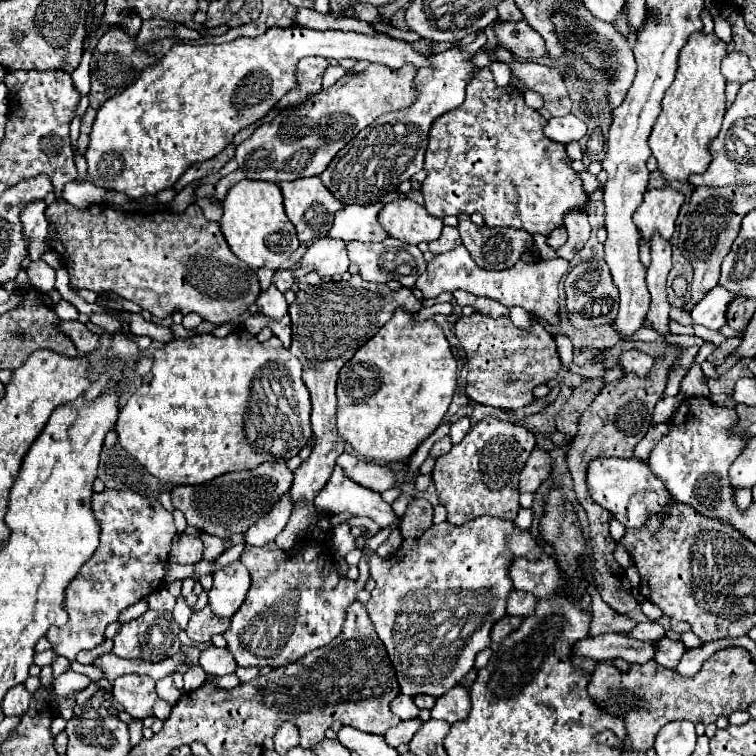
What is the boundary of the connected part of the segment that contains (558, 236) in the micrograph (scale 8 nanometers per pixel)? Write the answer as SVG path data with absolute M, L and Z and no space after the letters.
M560 225L558 229L554 229L550 235L548 235L548 245L552 245L554 249L558 249L560 245L564 245L564 241L566 241L566 227L564 225Z

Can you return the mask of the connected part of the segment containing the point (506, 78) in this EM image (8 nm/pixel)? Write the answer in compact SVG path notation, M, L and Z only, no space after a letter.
M493 62L489 68L493 74L495 83L499 87L504 87L510 84L511 71L506 64L501 62Z

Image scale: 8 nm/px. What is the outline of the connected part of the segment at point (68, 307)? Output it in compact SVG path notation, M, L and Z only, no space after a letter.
M64 299L54 307L54 313L58 315L58 319L78 319L78 309Z

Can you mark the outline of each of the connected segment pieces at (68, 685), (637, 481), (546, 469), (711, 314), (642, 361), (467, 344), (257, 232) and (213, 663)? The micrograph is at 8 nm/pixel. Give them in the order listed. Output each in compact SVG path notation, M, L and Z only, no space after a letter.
M68 669L60 677L56 677L54 689L56 689L56 695L58 697L66 697L72 691L80 691L80 689L88 687L88 683L90 683L90 679L86 675L80 675L80 673L74 673L72 669Z
M592 459L586 471L590 497L606 507L624 527L642 527L652 513L662 513L664 505L672 503L664 483L654 477L646 463L638 459Z
M536 447L520 473L520 491L534 493L552 475L552 455Z
M714 287L706 293L706 297L702 297L694 309L690 311L692 321L696 325L704 325L708 329L718 331L722 325L726 325L726 307L728 303L734 299L734 295L722 287Z
M628 349L628 351L622 351L618 363L620 363L628 373L648 375L648 373L652 371L654 357L650 357L648 353L642 353L642 351L638 351L638 349Z
M472 313L470 317L462 315L456 323L456 337L460 339L466 359L468 359L468 385L466 385L466 395L472 401L478 401L482 405L492 405L492 407L502 407L502 409L520 409L526 407L534 401L534 387L548 383L550 379L554 379L560 369L562 369L562 361L558 357L558 347L554 343L554 337L542 327L540 321L536 321L536 317L530 317L532 325L530 329L518 329L510 317L490 317L490 315L482 315L482 313Z
M244 179L228 191L226 199L222 201L222 209L224 215L220 219L220 227L226 243L230 245L232 253L254 271L260 267L268 267L274 271L280 269L300 247L294 225L284 213L282 193L276 183Z
M214 645L206 647L200 653L200 667L208 675L228 675L228 673L234 673L238 669L232 653L228 649L218 649Z

